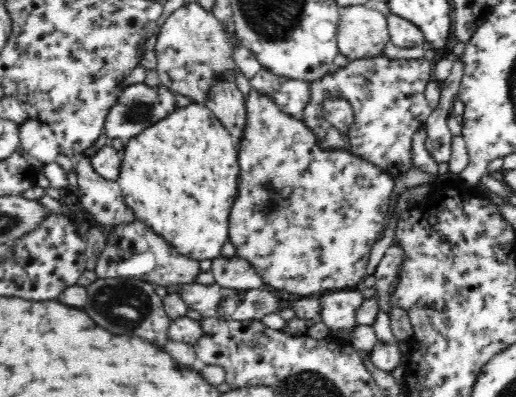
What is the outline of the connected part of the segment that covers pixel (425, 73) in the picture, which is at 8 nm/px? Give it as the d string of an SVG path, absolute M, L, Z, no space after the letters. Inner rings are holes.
M377 55L369 59L355 59L310 82L311 100L299 117L317 136L322 148L347 150L399 180L413 166L413 137L417 130L426 126L432 113L425 93L427 83L432 79L431 62L423 57L394 60ZM329 95L345 99L353 107L355 120L347 135L341 135L339 129L324 120L323 102Z

